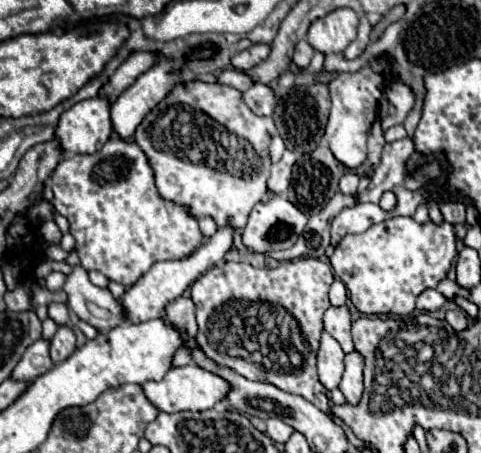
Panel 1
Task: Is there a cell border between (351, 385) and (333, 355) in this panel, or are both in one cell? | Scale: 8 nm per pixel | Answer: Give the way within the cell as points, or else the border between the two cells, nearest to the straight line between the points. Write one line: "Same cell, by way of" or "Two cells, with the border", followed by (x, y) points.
Two cells, with the border (339, 388), (339, 384), (341, 383), (345, 371), (345, 354)

